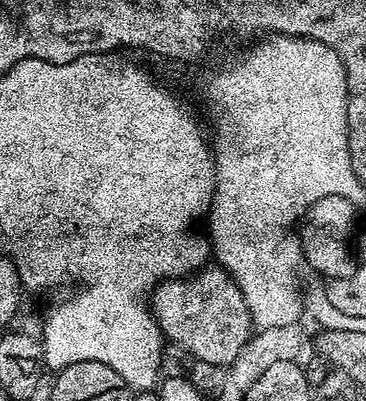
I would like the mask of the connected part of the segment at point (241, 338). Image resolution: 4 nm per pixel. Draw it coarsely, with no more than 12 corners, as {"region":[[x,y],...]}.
{"region":[[230,273],[165,280],[150,307],[165,341],[233,361],[254,335]]}

